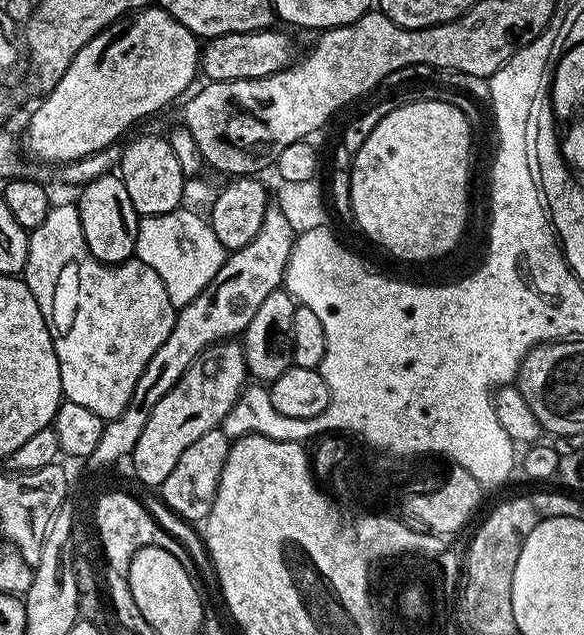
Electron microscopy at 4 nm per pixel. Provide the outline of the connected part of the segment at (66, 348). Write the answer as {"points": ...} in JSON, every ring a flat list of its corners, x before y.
{"points":[[56,202,49,209,49,217,45,217,45,221,41,221,41,225,37,225,37,229,30,232,27,240,27,263,24,265,21,275,28,289,33,293,33,297,47,322,47,328,53,341,53,349,57,353,57,361,61,369,63,399,73,405,82,405,85,409,91,410,92,413,97,413,97,417,101,417,105,421,115,419,129,405,129,401,133,397,133,389,137,385,141,373,145,373,145,365,149,365,153,353,157,353,157,349,161,349,161,345,165,345,165,341,175,324,177,307,176,304,172,303,171,295,165,293,163,279,157,277,157,273,153,269,149,269,149,265,142,263,138,257,132,257,123,263,116,263,114,266,97,261,97,257,93,257,93,253,89,253,89,245,85,245,85,233,81,233,79,209,74,202]]}

